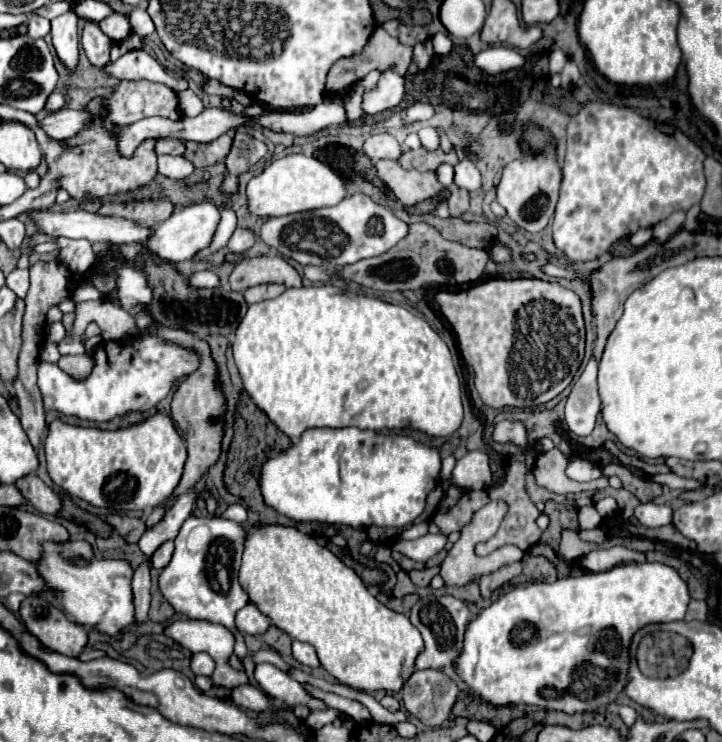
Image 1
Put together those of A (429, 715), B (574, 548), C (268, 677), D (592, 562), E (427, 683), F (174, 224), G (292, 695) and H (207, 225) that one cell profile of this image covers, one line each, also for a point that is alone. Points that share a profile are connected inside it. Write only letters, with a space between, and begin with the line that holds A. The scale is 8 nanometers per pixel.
A E
B
C G
D
F H

